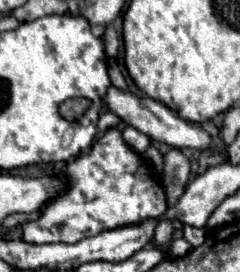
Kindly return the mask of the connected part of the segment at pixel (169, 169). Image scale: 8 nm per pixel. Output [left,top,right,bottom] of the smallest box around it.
[164,148,190,206]

